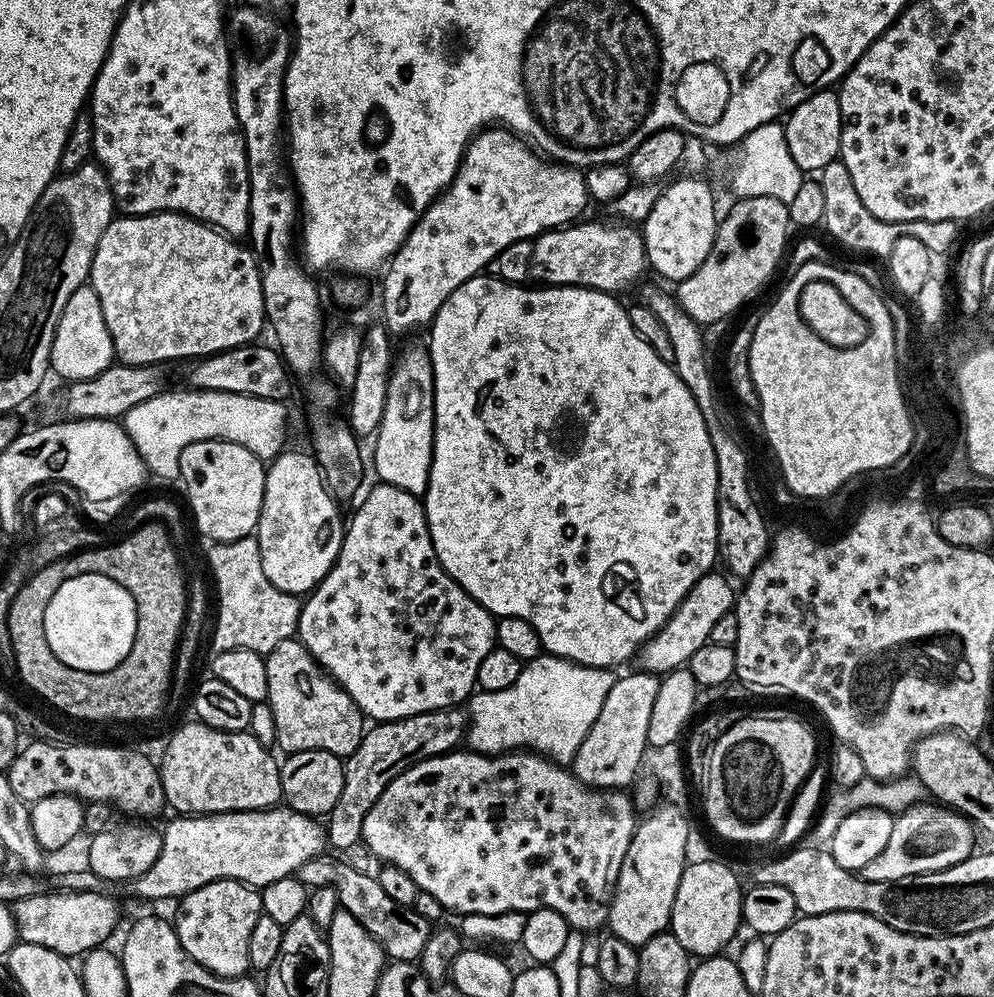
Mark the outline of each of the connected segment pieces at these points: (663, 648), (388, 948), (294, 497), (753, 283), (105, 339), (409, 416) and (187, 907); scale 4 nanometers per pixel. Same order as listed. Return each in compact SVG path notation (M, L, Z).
M719 571L707 572L686 594L686 598L674 610L674 614L654 633L638 653L639 667L653 674L667 674L687 665L688 659L710 638L710 629L716 625L722 614L733 611L737 593L728 585L727 575L719 576Z
M321 854L305 862L298 875L300 881L307 884L309 889L336 889L341 909L349 912L376 939L389 961L419 961L422 950L434 931L433 925L426 918L422 918L422 914L418 914L415 908L403 908L398 902L394 902L394 898L388 897L386 890L382 890L371 871L363 872L352 864L343 864L332 856Z
M285 450L267 465L260 521L254 535L262 554L262 570L275 588L307 594L322 582L344 541L346 520L340 517L339 507L324 483L315 455Z
M746 196L735 203L719 221L714 246L710 254L706 254L706 262L702 262L690 278L675 285L676 303L701 326L716 324L731 312L738 311L771 278L772 271L779 266L780 259L785 259L789 247L787 204L765 196Z
M85 282L78 290L74 290L74 294L70 294L70 302L66 302L62 318L58 318L52 343L51 371L57 372L64 382L89 380L112 367L113 363L112 339L106 318L102 314L102 302L91 283Z
M423 347L408 348L401 356L399 353L395 361L386 390L386 410L374 433L376 449L372 452L372 464L376 467L375 479L398 490L406 490L414 497L423 497L430 478L435 429L432 360Z
M237 880L212 881L192 893L186 893L178 900L178 906L180 909L176 912L174 927L190 958L194 958L215 976L243 976L249 971L250 930L254 930L254 922L258 922L258 918L262 915L260 894L255 887L248 887L247 884L242 884Z

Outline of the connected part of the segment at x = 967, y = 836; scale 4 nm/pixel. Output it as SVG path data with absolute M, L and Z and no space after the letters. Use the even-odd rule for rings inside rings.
M939 802L914 804L893 819L890 842L886 842L878 858L866 862L858 875L870 882L890 882L894 878L949 868L973 855L977 847L975 835L974 825L967 816L961 816L959 812Z

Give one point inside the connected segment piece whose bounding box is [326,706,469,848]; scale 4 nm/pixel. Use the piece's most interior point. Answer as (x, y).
(388, 748)

